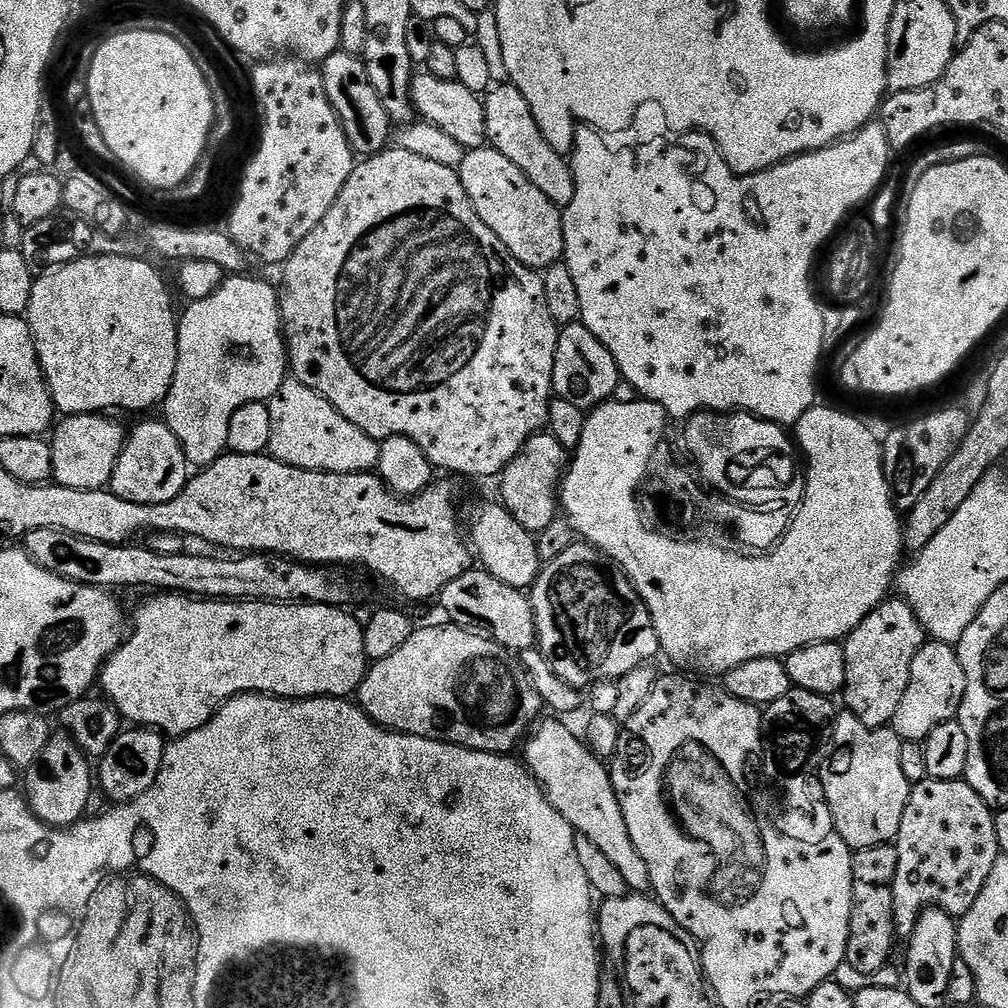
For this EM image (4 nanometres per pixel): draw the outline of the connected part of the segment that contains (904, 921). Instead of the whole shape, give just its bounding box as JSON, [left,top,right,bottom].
[894,778,1002,938]

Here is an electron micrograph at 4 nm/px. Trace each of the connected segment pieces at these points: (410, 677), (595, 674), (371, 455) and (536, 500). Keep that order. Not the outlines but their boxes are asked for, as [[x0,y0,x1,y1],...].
[[359,622,542,753],[530,542,661,690],[267,378,380,472],[498,430,569,534]]

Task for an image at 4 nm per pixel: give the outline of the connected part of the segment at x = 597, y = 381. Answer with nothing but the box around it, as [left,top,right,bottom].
[552,324,622,410]

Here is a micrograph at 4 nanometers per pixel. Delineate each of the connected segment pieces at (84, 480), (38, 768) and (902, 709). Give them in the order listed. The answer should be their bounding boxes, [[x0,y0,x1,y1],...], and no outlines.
[[50,414,126,490],[22,734,94,828],[890,639,966,742]]

